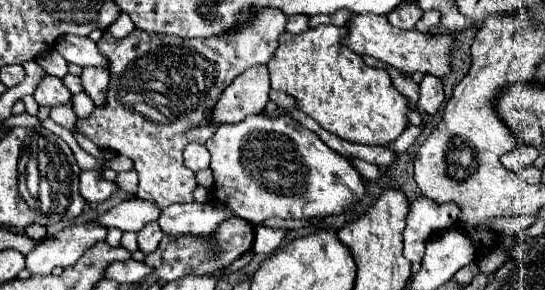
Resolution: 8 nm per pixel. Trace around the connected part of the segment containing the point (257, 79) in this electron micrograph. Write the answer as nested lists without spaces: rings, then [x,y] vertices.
[[[266,65],[250,67],[226,91],[214,107],[210,121],[236,123],[252,113],[260,113],[270,99],[270,73]]]

